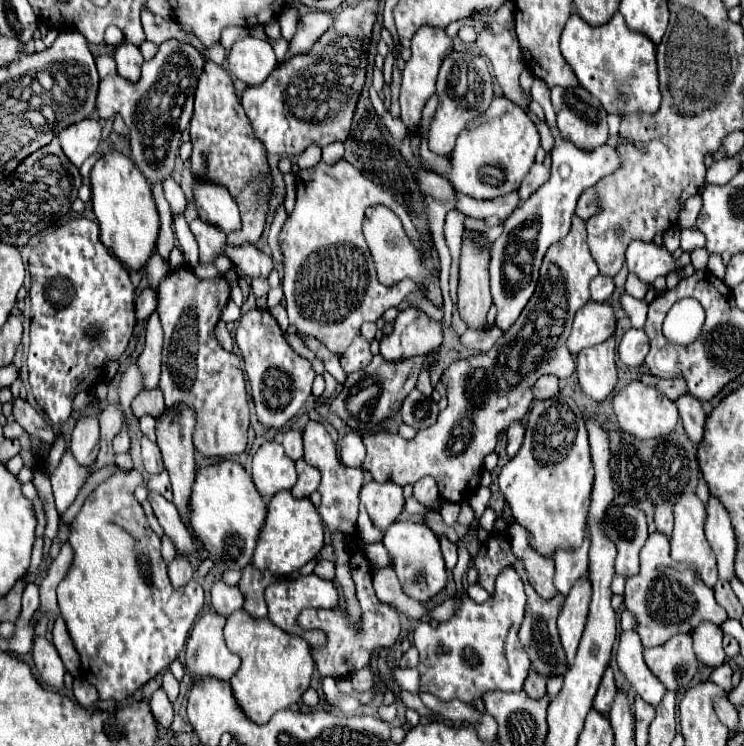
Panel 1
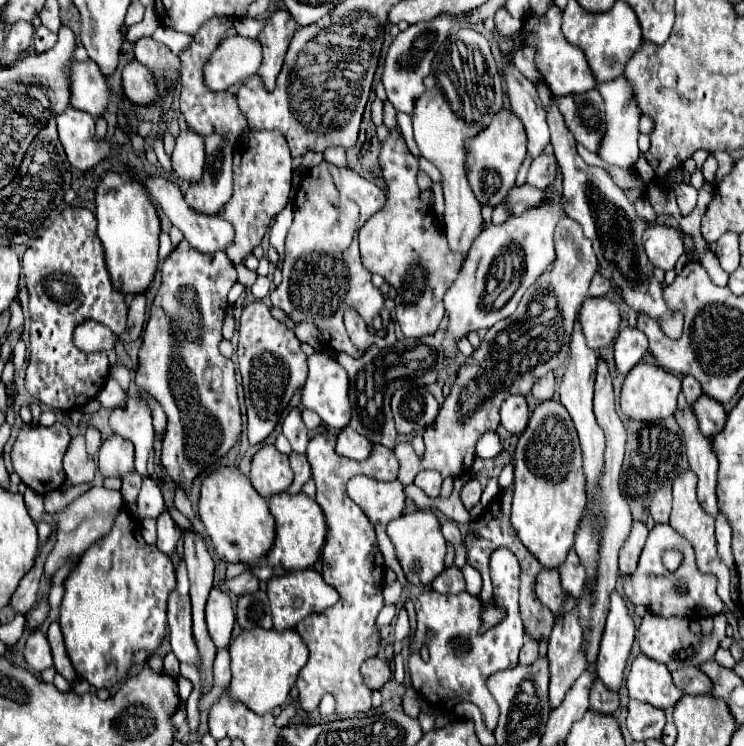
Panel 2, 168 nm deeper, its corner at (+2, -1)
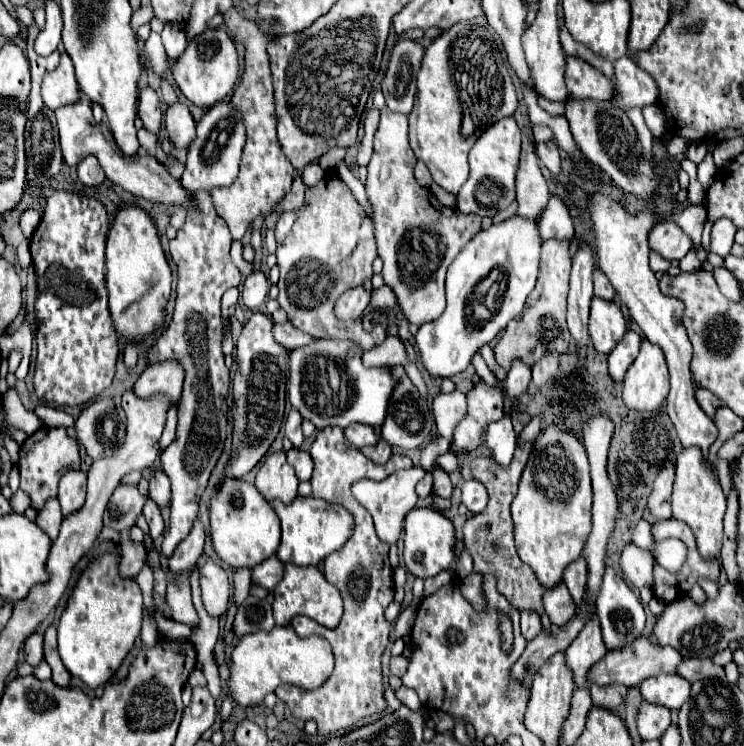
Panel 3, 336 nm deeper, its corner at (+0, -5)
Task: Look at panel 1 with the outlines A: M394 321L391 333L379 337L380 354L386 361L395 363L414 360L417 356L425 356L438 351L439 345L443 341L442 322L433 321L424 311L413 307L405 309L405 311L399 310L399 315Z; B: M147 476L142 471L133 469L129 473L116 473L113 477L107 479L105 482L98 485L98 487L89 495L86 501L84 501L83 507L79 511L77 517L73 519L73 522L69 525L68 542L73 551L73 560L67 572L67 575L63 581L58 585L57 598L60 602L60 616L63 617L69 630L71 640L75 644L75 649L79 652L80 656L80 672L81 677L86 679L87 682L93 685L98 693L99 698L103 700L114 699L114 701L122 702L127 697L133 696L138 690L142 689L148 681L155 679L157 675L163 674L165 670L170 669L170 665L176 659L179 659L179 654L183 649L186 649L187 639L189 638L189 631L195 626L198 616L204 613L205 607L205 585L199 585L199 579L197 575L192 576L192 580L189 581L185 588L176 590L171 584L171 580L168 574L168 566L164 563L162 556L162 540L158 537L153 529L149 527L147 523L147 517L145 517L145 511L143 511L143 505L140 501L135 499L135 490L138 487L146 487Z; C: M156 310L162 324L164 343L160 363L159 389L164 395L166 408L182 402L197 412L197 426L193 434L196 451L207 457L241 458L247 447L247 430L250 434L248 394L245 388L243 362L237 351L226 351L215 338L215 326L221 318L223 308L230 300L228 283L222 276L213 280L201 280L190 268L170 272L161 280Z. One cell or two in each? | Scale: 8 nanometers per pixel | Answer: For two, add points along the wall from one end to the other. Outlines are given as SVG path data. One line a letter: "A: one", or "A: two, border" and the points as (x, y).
A: one
B: one
C: one

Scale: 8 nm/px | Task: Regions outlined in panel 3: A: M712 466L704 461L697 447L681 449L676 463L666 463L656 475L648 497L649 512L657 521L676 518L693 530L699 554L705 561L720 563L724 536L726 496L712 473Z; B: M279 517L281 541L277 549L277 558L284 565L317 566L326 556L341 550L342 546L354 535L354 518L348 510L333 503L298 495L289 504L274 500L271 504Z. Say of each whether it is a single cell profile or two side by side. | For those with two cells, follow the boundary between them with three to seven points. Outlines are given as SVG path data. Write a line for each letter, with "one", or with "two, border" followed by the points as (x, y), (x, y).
A: two, border (675, 464), (670, 498), (672, 516)
B: one

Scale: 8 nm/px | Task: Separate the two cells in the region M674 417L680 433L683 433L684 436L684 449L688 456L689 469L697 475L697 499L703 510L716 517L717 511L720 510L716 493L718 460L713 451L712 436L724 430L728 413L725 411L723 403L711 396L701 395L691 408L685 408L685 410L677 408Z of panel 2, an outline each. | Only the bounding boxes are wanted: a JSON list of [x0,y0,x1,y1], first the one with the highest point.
[[692,395,728,437],[674,407,720,517]]

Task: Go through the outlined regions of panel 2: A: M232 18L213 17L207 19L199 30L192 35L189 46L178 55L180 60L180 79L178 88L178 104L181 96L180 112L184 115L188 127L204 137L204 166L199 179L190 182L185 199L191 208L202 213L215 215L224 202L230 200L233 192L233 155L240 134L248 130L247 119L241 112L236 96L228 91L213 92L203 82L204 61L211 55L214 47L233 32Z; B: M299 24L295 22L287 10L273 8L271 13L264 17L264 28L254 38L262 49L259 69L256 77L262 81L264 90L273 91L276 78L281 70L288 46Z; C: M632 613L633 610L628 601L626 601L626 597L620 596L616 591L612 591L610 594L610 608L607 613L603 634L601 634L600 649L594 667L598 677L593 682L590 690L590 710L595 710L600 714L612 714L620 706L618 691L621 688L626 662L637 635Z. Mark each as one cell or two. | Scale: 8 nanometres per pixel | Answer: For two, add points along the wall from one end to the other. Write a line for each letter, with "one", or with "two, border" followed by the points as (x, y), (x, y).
A: two, border (204, 137), (208, 133), (220, 133), (234, 146)
B: one
C: two, border (597, 677), (607, 686), (617, 692)

